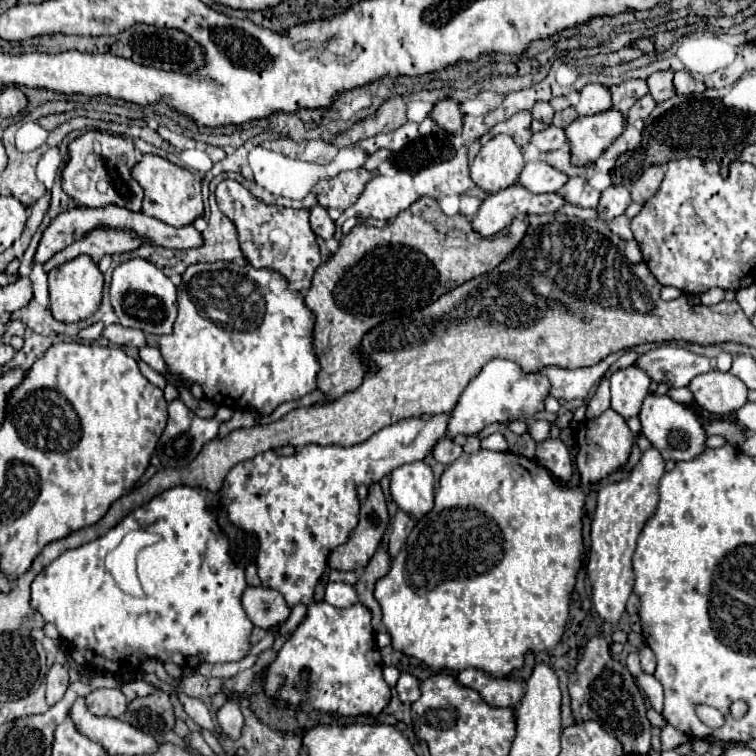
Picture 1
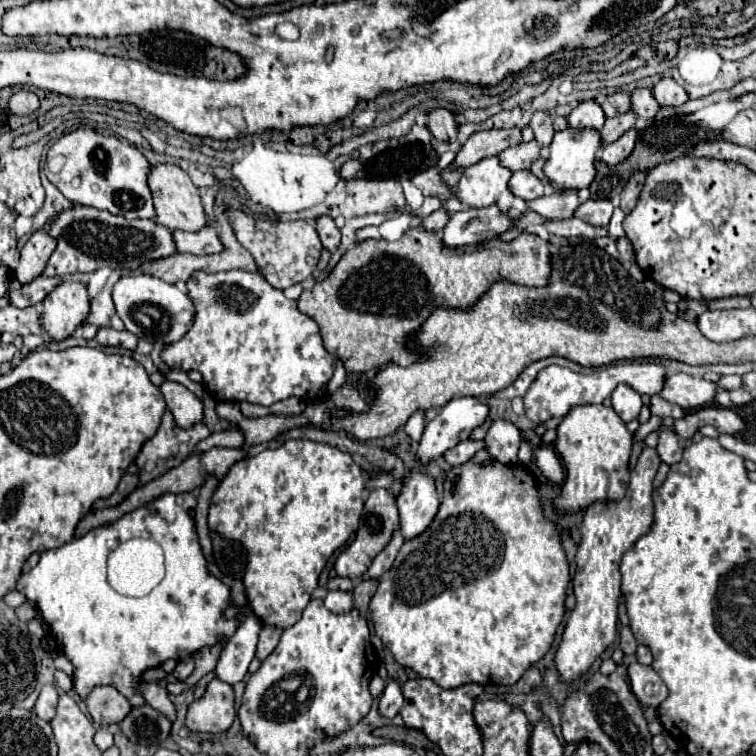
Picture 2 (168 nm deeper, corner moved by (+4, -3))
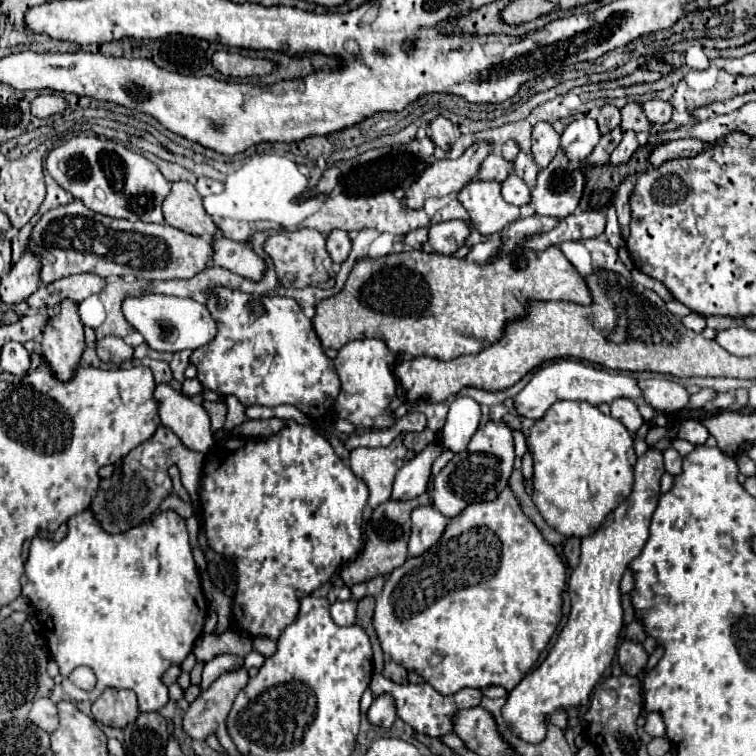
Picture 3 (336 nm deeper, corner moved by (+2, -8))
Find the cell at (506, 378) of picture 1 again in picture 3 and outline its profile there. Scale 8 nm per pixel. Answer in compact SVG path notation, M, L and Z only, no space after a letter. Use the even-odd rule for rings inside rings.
M441 436L427 444L419 454L415 454L413 460L409 460L395 476L393 482L393 494L391 498L395 500L411 500L421 496L427 490L427 482L431 476L431 466L437 460L437 456L441 452L445 452L445 444L441 440Z

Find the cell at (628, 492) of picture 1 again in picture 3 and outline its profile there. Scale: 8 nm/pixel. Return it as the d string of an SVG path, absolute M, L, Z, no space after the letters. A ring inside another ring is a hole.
M647 450L635 464L631 496L603 520L595 534L581 540L581 562L569 576L567 592L571 596L573 610L567 624L545 662L511 690L507 704L503 706L505 722L523 740L541 742L545 738L545 718L553 710L587 704L597 680L613 662L623 628L619 582L629 562L641 554L649 538L649 524L661 494L659 478L663 472L663 454L659 450Z

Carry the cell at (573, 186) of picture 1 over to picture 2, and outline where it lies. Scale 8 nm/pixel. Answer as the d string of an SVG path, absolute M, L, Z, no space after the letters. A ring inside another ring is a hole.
M563 191L563 193L549 193L541 199L527 201L527 209L541 215L543 219L549 221L559 221L559 219L569 219L573 217L573 211L579 207L579 197L577 191Z

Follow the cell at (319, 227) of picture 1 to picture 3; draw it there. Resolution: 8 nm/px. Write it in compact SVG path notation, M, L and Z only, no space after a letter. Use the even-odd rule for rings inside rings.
M331 230L327 234L327 252L333 262L341 264L349 256L349 250L351 250L351 240L345 230Z

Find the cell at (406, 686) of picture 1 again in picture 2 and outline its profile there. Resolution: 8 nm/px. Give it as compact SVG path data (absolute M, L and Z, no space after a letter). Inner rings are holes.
M389 679L383 695L379 697L379 715L387 717L387 719L393 719L399 713L401 705L403 705L401 685L397 685L397 681Z

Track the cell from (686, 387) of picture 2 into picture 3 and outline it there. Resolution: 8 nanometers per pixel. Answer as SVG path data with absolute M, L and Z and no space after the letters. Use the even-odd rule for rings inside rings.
M651 378L651 380L641 380L639 384L645 402L655 410L679 412L689 404L691 394L687 392L687 388L669 378Z

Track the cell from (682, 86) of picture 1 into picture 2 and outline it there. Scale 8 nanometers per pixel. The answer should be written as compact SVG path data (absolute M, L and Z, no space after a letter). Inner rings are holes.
M665 77L665 79L661 79L655 87L653 87L653 97L655 97L655 101L659 103L659 107L669 107L669 105L681 105L681 103L685 103L689 97L687 97L687 93L685 93L685 89L683 87L679 87L673 79L669 79L669 77Z

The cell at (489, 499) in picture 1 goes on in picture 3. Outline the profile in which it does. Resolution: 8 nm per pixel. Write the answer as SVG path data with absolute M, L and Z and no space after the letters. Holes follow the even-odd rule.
M505 486L503 492L497 496L497 500L469 504L459 516L449 520L443 536L439 538L439 542L433 548L429 548L421 556L407 558L403 562L403 566L395 568L387 576L385 588L383 588L383 592L377 598L373 626L377 630L381 648L383 648L383 652L387 656L391 656L405 670L417 672L425 682L429 682L433 688L437 688L437 692L441 692L445 696L453 696L453 694L457 694L463 688L479 688L479 690L483 690L487 686L503 686L507 692L511 692L531 672L531 668L537 664L541 652L549 644L553 632L557 630L557 626L559 626L559 622L563 618L561 594L565 590L565 582L567 582L567 566L565 566L563 558L557 554L555 546L551 546L543 538L543 534L537 530L537 526L523 514L523 510L519 506L519 500L515 498L511 486Z

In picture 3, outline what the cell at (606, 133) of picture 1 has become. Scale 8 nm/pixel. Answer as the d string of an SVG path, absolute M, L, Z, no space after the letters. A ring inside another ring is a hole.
M559 150L553 162L539 172L529 206L541 216L565 218L577 208L583 188L583 172L571 170L571 160L565 156L563 150Z

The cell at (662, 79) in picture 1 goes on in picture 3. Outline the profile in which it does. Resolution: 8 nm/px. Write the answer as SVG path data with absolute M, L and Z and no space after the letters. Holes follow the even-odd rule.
M629 102L623 110L621 110L621 130L633 130L633 132L651 132L653 124L647 120L643 106L639 102Z

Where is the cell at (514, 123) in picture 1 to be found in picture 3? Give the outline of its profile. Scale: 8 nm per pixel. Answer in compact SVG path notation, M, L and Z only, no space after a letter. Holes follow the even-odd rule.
M479 140L473 146L469 146L463 156L455 160L437 160L409 188L405 204L409 204L409 208L421 208L423 202L431 196L445 196L451 192L459 192L471 178L477 176L483 160L491 152L493 146L489 142Z

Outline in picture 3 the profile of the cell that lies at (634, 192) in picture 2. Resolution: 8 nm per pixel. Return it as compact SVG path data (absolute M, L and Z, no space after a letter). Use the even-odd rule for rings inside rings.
M627 178L627 180L619 186L617 196L615 196L615 208L617 208L617 218L619 218L619 224L621 224L623 236L629 236L629 220L631 220L629 198L631 198L631 194L633 194L633 188L635 188L635 184Z

